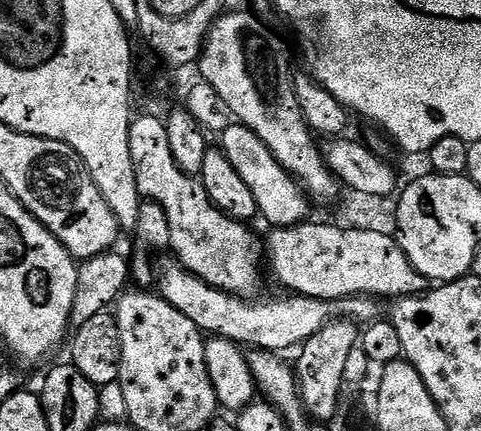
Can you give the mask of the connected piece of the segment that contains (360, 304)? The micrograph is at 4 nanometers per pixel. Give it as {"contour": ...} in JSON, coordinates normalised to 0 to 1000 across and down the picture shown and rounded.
{"contour":[[[353,599],[331,631],[326,624],[324,659],[326,650],[326,684],[403,747],[430,782],[455,780],[511,812],[572,821],[595,821],[601,807],[617,810],[688,742],[709,738],[730,747],[775,745],[778,722],[790,712],[788,698],[767,687],[730,687],[726,696],[659,696],[617,682],[597,684],[597,696],[561,696],[555,705],[534,705],[534,694],[476,687],[455,668],[432,664],[422,650],[399,640],[362,599]]]}

